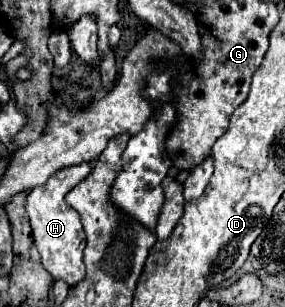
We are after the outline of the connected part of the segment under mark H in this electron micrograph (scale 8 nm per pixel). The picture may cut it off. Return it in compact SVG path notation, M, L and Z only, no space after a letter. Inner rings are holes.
M79 163L75 167L65 167L57 171L45 185L35 187L27 195L27 213L33 227L33 239L41 253L43 267L53 275L53 279L63 279L71 287L77 285L85 277L85 263L83 263L83 249L85 249L85 233L81 225L79 213L65 203L65 195L91 171L91 163Z

